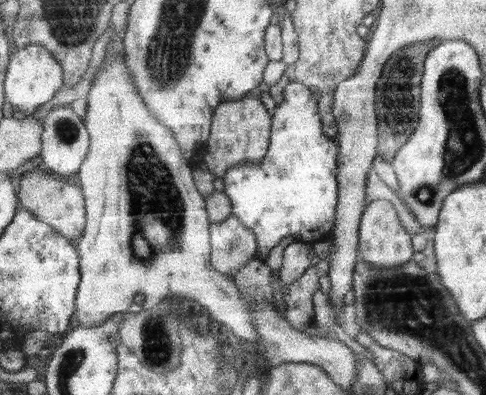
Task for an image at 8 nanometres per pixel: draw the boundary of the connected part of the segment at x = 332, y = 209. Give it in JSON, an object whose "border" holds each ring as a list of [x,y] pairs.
{"border":[[[298,82],[288,84],[284,88],[284,99],[276,105],[273,113],[273,136],[268,154],[261,164],[243,163],[231,167],[222,180],[224,191],[232,202],[234,215],[250,228],[257,237],[257,258],[267,260],[269,252],[279,246],[287,236],[312,245],[316,242],[329,240],[336,227],[336,215],[340,204],[340,151],[338,144],[324,131],[324,124],[318,108],[318,98],[306,85]]]}

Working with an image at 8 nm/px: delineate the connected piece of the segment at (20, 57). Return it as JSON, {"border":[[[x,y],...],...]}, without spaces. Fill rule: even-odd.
{"border":[[[40,44],[17,48],[17,51],[13,53],[5,83],[6,98],[12,106],[29,116],[35,114],[39,106],[51,102],[55,94],[63,89],[64,68],[48,48]]]}

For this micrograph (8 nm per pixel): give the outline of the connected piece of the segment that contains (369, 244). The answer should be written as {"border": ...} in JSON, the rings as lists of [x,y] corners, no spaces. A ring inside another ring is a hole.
{"border":[[[374,200],[366,205],[360,226],[360,256],[363,260],[378,269],[409,265],[415,255],[411,237],[390,200]]]}

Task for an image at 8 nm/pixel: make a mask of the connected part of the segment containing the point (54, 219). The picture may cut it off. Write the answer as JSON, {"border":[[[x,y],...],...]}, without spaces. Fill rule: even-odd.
{"border":[[[50,171],[45,172],[29,172],[23,182],[21,182],[21,190],[18,192],[20,204],[22,207],[29,209],[39,220],[45,221],[47,224],[53,225],[57,232],[69,239],[79,240],[85,232],[88,223],[88,213],[86,212],[86,198],[84,189],[75,186],[70,179],[64,179],[52,174]]]}

